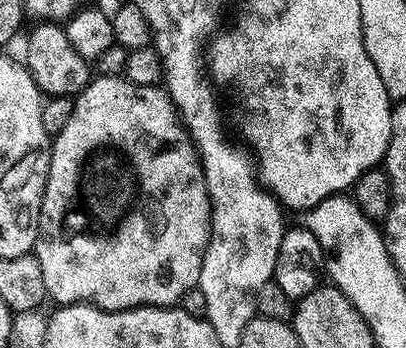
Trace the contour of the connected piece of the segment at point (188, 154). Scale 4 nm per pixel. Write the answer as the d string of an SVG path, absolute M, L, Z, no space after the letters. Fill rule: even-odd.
M95 75L90 83L86 85L86 89L79 92L76 99L73 101L72 107L69 109L70 117L66 120L66 125L58 132L58 137L53 137L50 146L50 165L48 166L48 174L46 175L46 189L42 195L42 205L40 206L40 218L38 219L38 241L34 244L33 255L37 256L40 262L40 274L44 274L44 286L46 287L47 297L52 301L55 300L55 305L65 306L67 304L93 304L95 308L103 308L105 312L124 312L127 308L169 308L177 305L181 301L184 294L188 294L188 290L192 290L198 286L200 278L200 270L204 262L204 254L206 247L210 241L210 193L206 190L206 180L202 176L202 166L197 156L194 146L191 144L189 137L186 135L181 123L179 115L173 104L170 103L170 97L165 91L158 86L136 86L130 80L122 76L99 76Z

